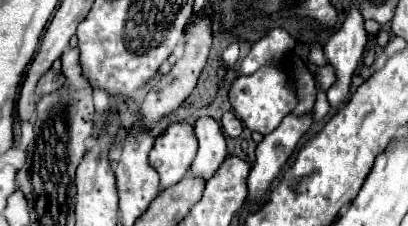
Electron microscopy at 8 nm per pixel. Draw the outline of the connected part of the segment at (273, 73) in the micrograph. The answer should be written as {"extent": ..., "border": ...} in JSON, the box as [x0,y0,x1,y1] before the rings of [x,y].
{"extent":[230,67,298,135],"border":[[[262,67],[252,75],[246,77],[238,77],[232,87],[230,87],[230,103],[238,115],[238,119],[250,129],[250,131],[258,131],[262,135],[272,133],[282,119],[292,113],[292,109],[298,103],[296,93],[290,89],[290,75],[286,73],[284,67],[280,69],[272,69],[272,67]]]}

